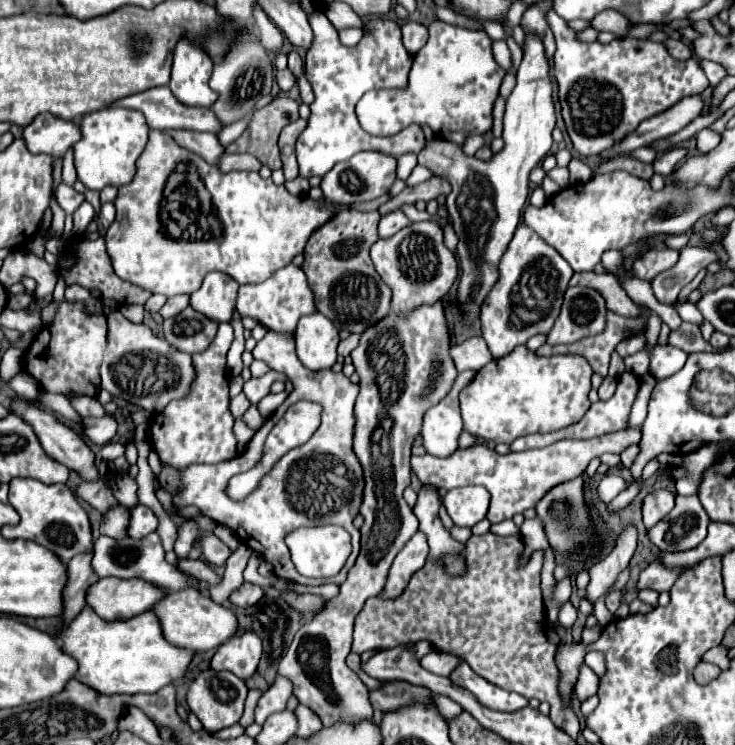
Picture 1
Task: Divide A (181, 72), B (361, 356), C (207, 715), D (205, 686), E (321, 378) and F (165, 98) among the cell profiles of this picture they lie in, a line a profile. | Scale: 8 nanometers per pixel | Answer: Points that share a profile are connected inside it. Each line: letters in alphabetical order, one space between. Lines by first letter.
A
B
C D
E
F

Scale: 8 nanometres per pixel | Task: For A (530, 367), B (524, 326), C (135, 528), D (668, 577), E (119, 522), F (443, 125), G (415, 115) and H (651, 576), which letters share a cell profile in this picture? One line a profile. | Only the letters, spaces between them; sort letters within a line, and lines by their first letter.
A
B
C
D H
E
F G

